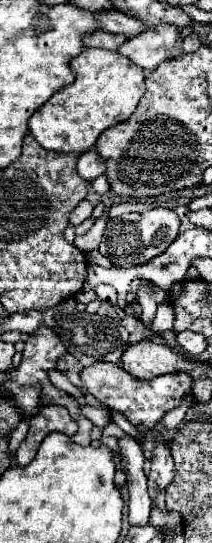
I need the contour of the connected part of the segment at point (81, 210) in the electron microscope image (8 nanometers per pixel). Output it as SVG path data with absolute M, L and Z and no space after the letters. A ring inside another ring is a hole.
M82 200L82 202L74 208L74 212L72 212L72 216L70 216L70 224L78 226L82 220L86 220L86 218L92 216L92 210L94 210L94 206L92 206L88 200Z

